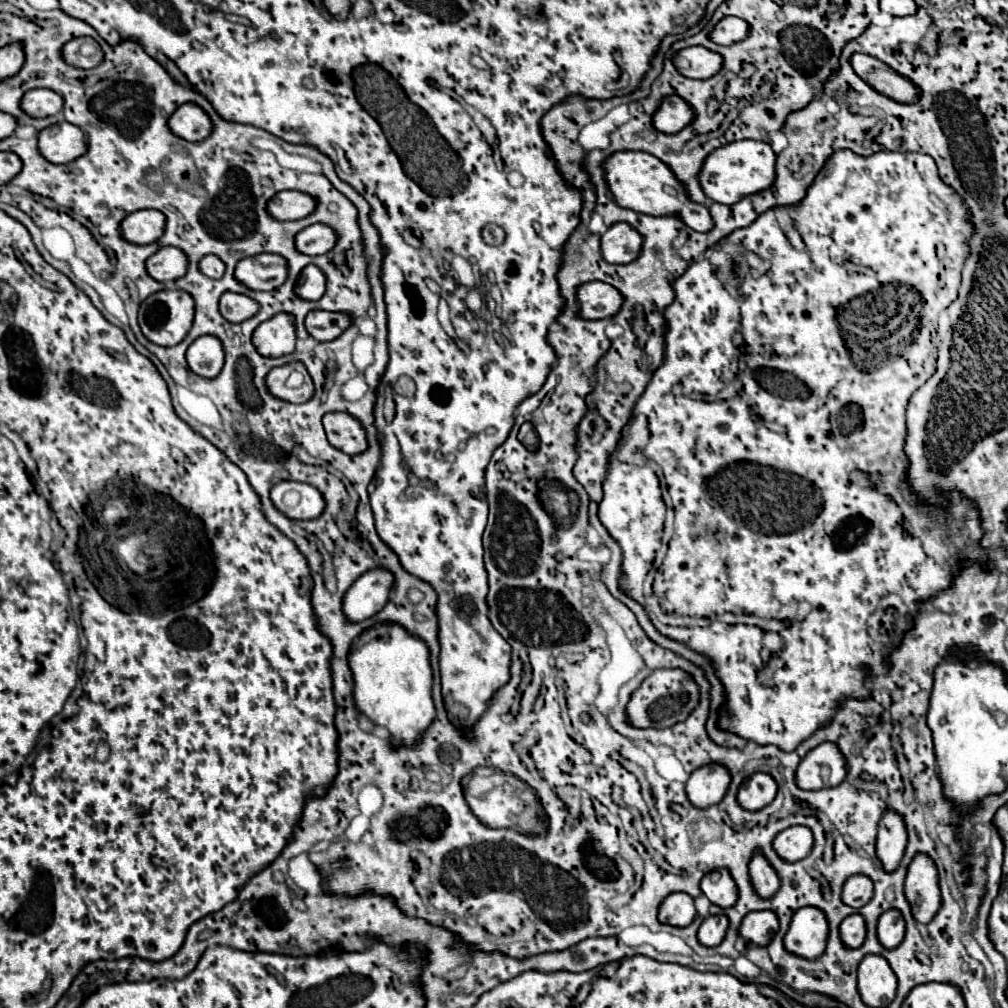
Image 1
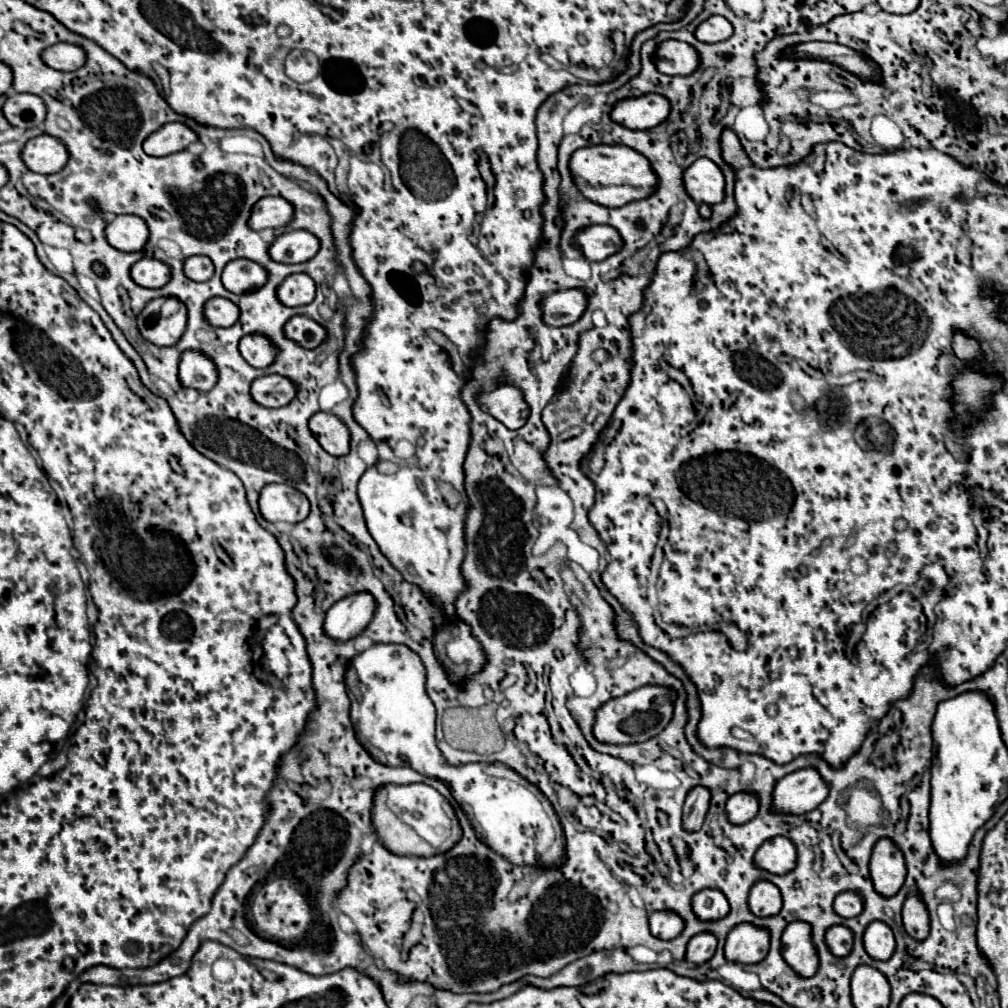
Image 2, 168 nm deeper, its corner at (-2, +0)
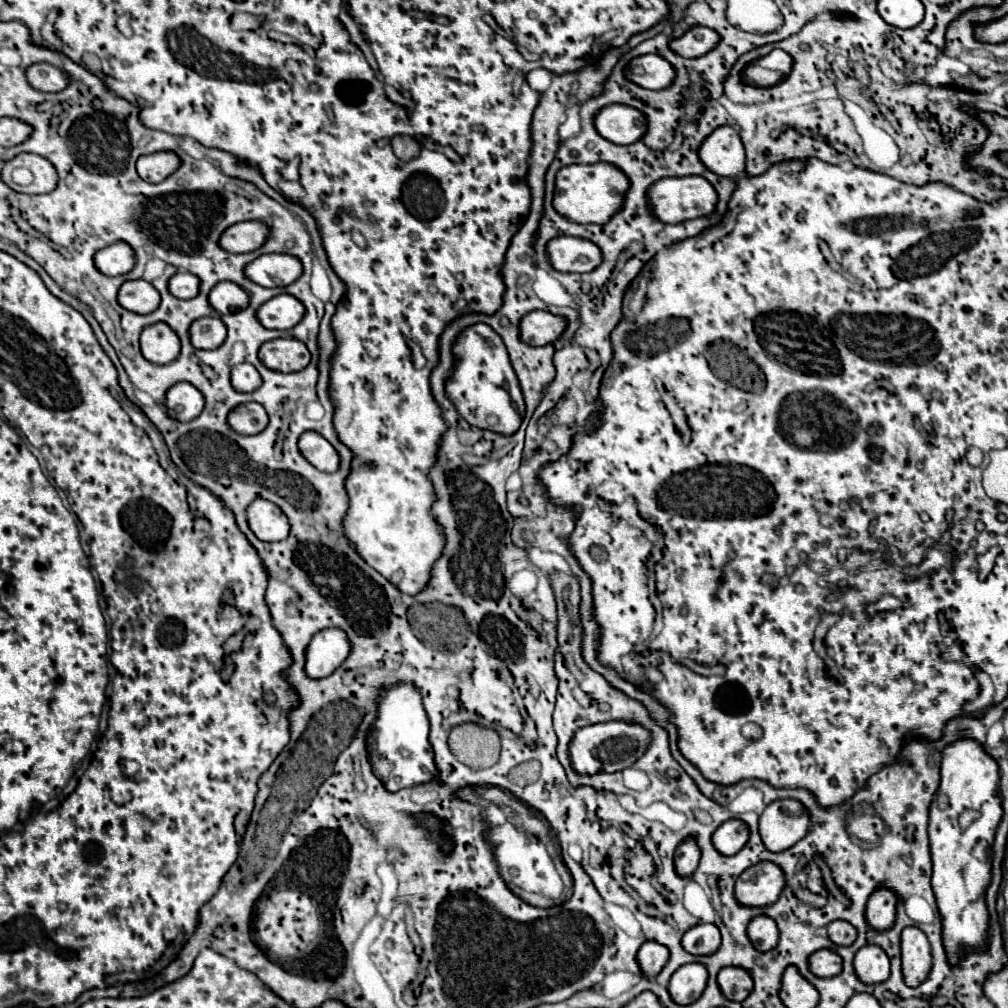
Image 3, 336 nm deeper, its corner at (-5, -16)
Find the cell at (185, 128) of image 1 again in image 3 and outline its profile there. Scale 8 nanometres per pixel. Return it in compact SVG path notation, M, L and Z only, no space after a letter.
M171 150L153 152L137 160L137 172L147 182L161 182L169 174L173 174L179 166L181 166L181 158Z

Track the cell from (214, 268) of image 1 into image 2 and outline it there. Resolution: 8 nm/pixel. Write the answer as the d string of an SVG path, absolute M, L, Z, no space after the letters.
M190 256L184 260L184 274L194 282L204 282L212 278L214 264L206 256Z

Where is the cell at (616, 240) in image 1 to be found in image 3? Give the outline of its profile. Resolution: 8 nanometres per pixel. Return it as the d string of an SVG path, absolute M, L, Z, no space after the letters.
M559 236L547 244L547 252L559 272L593 272L603 262L599 246L585 238Z

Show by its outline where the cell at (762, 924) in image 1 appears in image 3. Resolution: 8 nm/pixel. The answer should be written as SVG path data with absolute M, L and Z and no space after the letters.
M737 966L723 968L717 976L717 982L719 982L723 996L729 1000L737 1000L737 1002L745 1000L749 996L749 992L753 990L753 978L751 978L749 970L737 968Z

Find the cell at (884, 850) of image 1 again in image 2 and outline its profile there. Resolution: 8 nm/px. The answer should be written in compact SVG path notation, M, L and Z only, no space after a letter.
M882 838L872 850L870 878L872 878L874 890L886 898L894 896L904 884L904 878L906 878L904 856L888 838Z

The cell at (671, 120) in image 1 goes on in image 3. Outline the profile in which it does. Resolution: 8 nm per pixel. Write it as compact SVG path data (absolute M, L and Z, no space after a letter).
M611 104L595 118L597 132L613 144L635 144L647 134L647 118L637 108Z

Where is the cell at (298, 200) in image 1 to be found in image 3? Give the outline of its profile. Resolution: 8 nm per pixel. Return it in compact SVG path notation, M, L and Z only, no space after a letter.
M239 222L227 228L227 232L221 236L221 244L223 248L227 248L227 252L253 252L265 244L269 232L271 228L265 222Z

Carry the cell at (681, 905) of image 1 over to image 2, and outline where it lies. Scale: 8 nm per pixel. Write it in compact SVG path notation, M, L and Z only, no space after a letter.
M652 912L648 916L648 924L650 924L650 934L660 940L672 940L684 928L684 922L674 912Z

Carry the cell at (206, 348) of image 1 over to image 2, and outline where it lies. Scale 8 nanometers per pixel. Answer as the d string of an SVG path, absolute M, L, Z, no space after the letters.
M186 350L182 360L180 360L178 380L180 380L180 384L184 388L194 388L194 390L206 392L218 380L216 366L214 366L214 362L208 356L204 356L200 352Z

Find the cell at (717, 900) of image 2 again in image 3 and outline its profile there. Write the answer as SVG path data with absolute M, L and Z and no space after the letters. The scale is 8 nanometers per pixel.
M695 924L683 936L683 948L695 956L711 954L721 944L721 932L715 924Z

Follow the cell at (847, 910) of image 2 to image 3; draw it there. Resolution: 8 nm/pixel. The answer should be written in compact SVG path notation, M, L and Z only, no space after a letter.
M835 920L835 922L831 922L831 924L827 926L827 930L829 930L829 938L831 938L835 944L839 944L839 946L849 946L849 944L853 944L855 938L857 938L855 926L849 924L847 920Z

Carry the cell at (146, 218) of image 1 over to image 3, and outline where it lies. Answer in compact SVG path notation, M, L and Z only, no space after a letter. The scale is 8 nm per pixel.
M113 242L95 254L95 266L107 276L119 276L133 270L137 258L127 242Z

